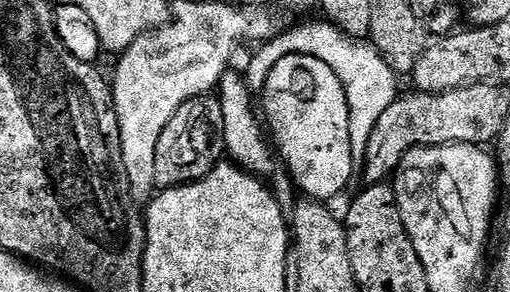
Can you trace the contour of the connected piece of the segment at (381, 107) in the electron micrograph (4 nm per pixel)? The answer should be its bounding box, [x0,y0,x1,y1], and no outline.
[244,21,398,166]

